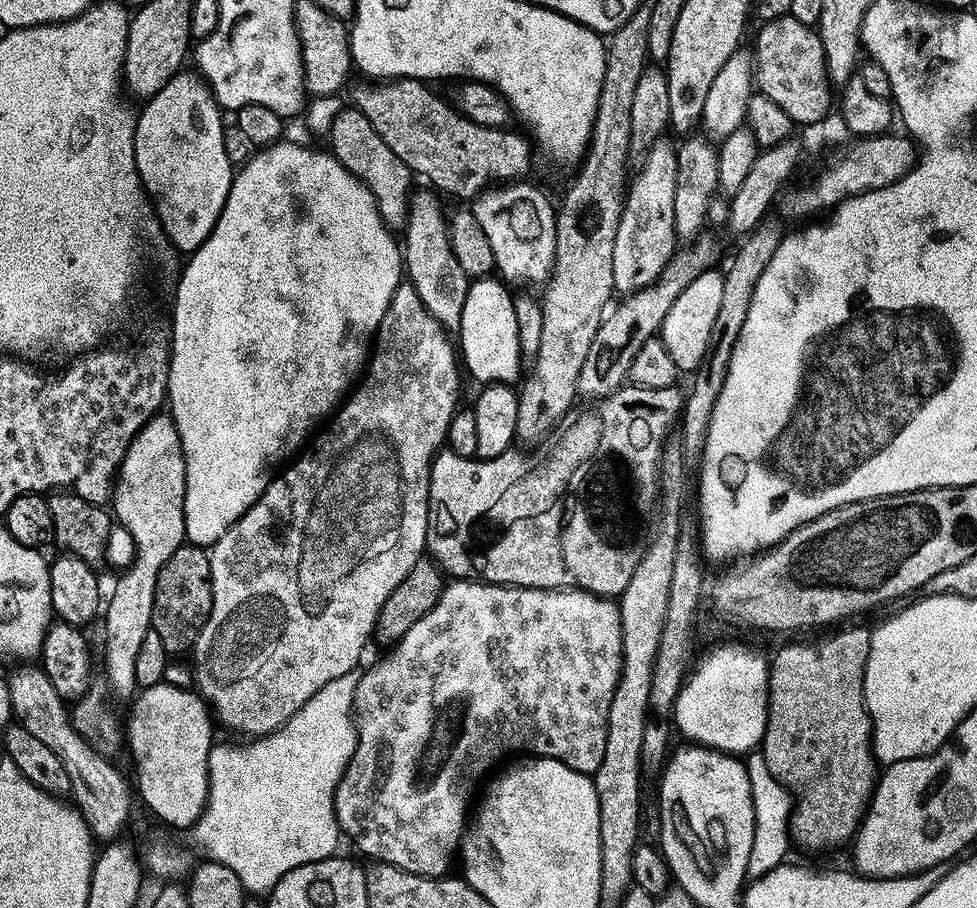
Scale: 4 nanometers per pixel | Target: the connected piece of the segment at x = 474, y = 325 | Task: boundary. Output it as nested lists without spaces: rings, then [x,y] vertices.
[[[476,278],[469,283],[458,329],[458,352],[467,375],[469,372],[481,385],[512,384],[521,379],[520,320],[509,289],[499,279],[492,279]]]

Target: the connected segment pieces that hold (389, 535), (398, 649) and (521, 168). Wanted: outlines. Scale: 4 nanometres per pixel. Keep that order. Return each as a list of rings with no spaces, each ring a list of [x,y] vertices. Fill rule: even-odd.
[[[401,282],[394,290],[394,298],[390,298],[390,306],[374,337],[374,351],[363,373],[362,383],[339,405],[338,411],[331,417],[332,425],[320,437],[317,435],[311,441],[312,448],[311,444],[305,447],[283,469],[285,472],[281,476],[273,475],[264,487],[264,493],[228,527],[222,538],[218,538],[211,545],[208,561],[212,575],[212,609],[196,643],[190,649],[190,657],[192,656],[192,672],[196,675],[195,691],[214,709],[215,719],[219,723],[221,720],[230,731],[248,736],[244,738],[259,738],[275,732],[311,696],[318,694],[322,686],[334,682],[334,678],[342,678],[342,674],[353,671],[368,640],[370,644],[373,639],[376,619],[386,598],[394,594],[398,582],[402,582],[402,578],[406,578],[406,574],[410,574],[412,567],[425,555],[430,466],[438,449],[445,443],[452,415],[458,411],[456,399],[460,396],[462,368],[458,363],[457,349],[453,341],[452,344],[448,341],[448,336],[449,333],[444,327],[422,306],[412,285]]]
[[[456,578],[445,587],[444,593],[440,595],[434,607],[429,610],[425,616],[418,618],[418,622],[414,622],[414,626],[410,626],[410,630],[406,630],[404,637],[401,638],[401,640],[397,640],[394,647],[389,652],[392,653],[390,653],[385,660],[378,661],[368,673],[363,673],[363,675],[360,676],[360,681],[356,687],[354,702],[352,703],[354,709],[354,723],[356,726],[356,749],[352,757],[348,759],[348,769],[344,771],[344,777],[340,779],[340,784],[336,788],[336,821],[340,823],[341,833],[343,833],[347,839],[349,836],[349,838],[368,855],[368,858],[372,860],[381,860],[387,864],[393,864],[402,870],[413,872],[416,876],[431,876],[433,878],[443,877],[445,873],[447,873],[444,871],[452,864],[452,855],[454,855],[455,852],[457,855],[458,849],[461,847],[464,838],[466,821],[469,819],[468,799],[471,798],[472,791],[475,790],[476,783],[480,780],[480,775],[482,775],[483,772],[490,771],[491,768],[503,758],[504,752],[524,751],[528,752],[524,754],[535,754],[537,757],[546,760],[560,760],[563,764],[570,766],[574,770],[589,774],[596,773],[601,765],[602,756],[606,749],[607,716],[610,710],[611,698],[615,692],[615,688],[619,684],[620,673],[623,670],[622,626],[620,625],[620,609],[615,599],[596,596],[593,592],[586,592],[583,590],[518,588],[500,584],[485,584],[476,578]]]
[[[397,78],[360,83],[364,84],[351,85],[351,103],[370,120],[382,141],[409,170],[419,179],[429,180],[437,193],[468,202],[493,182],[516,182],[527,177],[529,141],[523,135],[470,122],[449,103],[439,100],[423,80]]]

